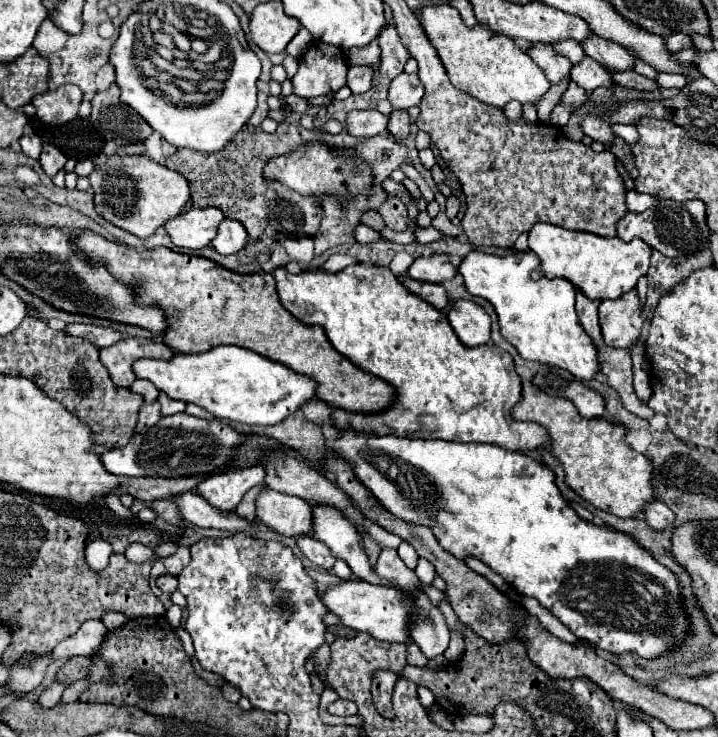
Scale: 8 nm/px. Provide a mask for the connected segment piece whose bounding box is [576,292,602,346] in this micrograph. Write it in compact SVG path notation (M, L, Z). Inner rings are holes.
M576 292L576 314L580 318L582 328L588 332L588 336L596 346L602 344L602 332L598 324L598 304L600 302L588 300L582 292Z

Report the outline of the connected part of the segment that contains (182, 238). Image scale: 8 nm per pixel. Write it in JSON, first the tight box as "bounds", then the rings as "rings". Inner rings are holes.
{"bounds":[164,206,224,250],"rings":[[[214,206],[190,208],[170,218],[164,228],[176,246],[198,250],[212,242],[212,236],[216,236],[216,228],[222,218],[224,214]]]}

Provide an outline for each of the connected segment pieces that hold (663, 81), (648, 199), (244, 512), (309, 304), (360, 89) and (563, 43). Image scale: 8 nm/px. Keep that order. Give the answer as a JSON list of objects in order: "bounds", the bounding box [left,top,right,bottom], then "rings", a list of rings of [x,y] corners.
[{"bounds":[656,72,686,88],"rings":[[[658,72],[656,76],[656,84],[660,84],[660,88],[684,88],[686,86],[686,78],[682,74],[666,74],[666,72]]]},{"bounds":[626,190,658,212],"rings":[[[636,190],[626,192],[626,206],[630,212],[644,212],[654,204],[658,204],[658,198],[654,196],[644,196],[644,194],[638,194]]]},{"bounds":[236,486,264,522],"rings":[[[256,486],[256,488],[252,488],[252,490],[248,490],[246,492],[246,496],[242,498],[242,502],[236,506],[236,514],[238,516],[242,516],[244,520],[248,520],[248,522],[254,522],[256,520],[256,514],[254,514],[254,502],[256,502],[256,496],[258,496],[258,492],[262,492],[262,488],[264,486]]]},{"bounds":[274,264,550,452],"rings":[[[350,264],[340,272],[306,270],[300,274],[290,274],[286,268],[276,268],[274,278],[278,284],[278,294],[284,308],[304,324],[318,324],[326,330],[332,346],[354,362],[364,372],[388,380],[396,390],[396,402],[384,414],[348,414],[346,410],[332,412],[332,424],[336,428],[352,428],[356,432],[368,434],[400,434],[416,438],[442,438],[458,442],[488,442],[502,446],[506,450],[526,452],[544,446],[550,436],[536,422],[520,422],[510,416],[510,408],[522,398],[522,384],[514,370],[514,360],[508,352],[498,350],[498,346],[464,346],[454,334],[448,318],[436,310],[432,304],[412,294],[390,268],[384,266],[364,266]]]},{"bounds":[348,66,374,94],"rings":[[[350,66],[348,68],[348,88],[352,94],[364,94],[372,88],[374,70],[370,66]]]},{"bounds":[552,38,584,64],"rings":[[[570,38],[568,40],[560,40],[560,42],[554,42],[552,48],[554,48],[554,52],[566,56],[572,64],[578,64],[582,60],[582,56],[584,56],[582,46],[576,40],[570,40]]]}]

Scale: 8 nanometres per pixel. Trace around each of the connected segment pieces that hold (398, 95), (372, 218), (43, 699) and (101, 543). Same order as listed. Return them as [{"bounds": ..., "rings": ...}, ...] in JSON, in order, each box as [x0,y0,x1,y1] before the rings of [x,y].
[{"bounds":[388,72,424,110],"rings":[[[402,72],[392,80],[388,100],[390,100],[392,108],[406,110],[410,106],[418,106],[422,96],[424,96],[424,86],[422,86],[418,74]]]},{"bounds":[360,210,386,230],"rings":[[[366,210],[366,212],[362,214],[360,222],[362,222],[362,224],[366,224],[366,226],[370,226],[370,228],[374,228],[374,230],[382,230],[382,228],[386,226],[386,224],[384,224],[384,220],[380,218],[380,214],[378,214],[376,210]]]},{"bounds":[38,684,64,708],"rings":[[[52,684],[50,688],[46,688],[44,692],[42,692],[42,696],[38,698],[38,704],[40,704],[40,708],[54,708],[58,702],[60,702],[60,696],[62,696],[62,692],[64,692],[64,684]]]},{"bounds":[86,536,112,568],"rings":[[[102,536],[100,538],[94,538],[86,546],[86,560],[88,560],[90,568],[104,568],[104,566],[108,566],[110,554],[112,554],[112,546]]]}]

